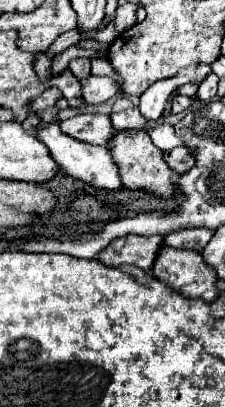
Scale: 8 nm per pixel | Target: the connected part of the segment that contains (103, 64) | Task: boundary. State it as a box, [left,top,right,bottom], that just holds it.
[92,57,114,77]

